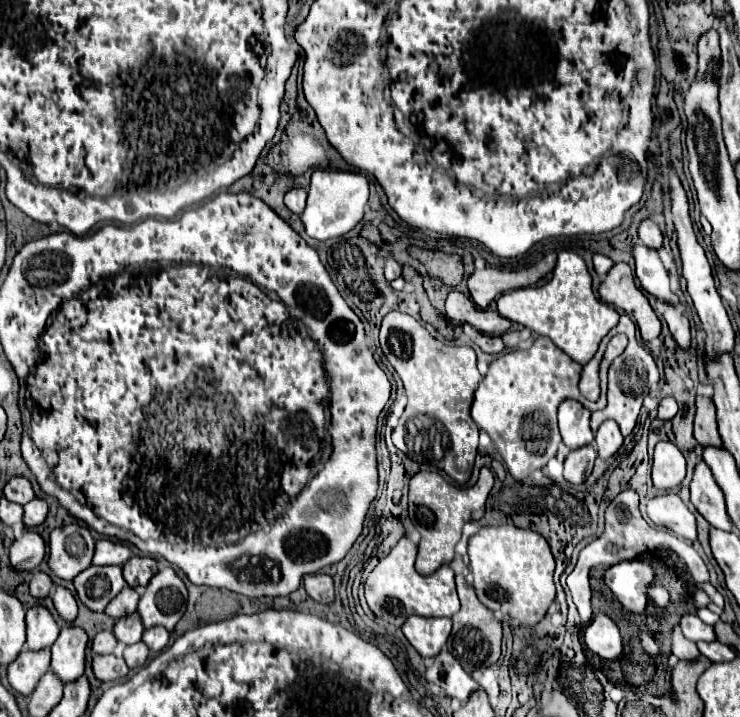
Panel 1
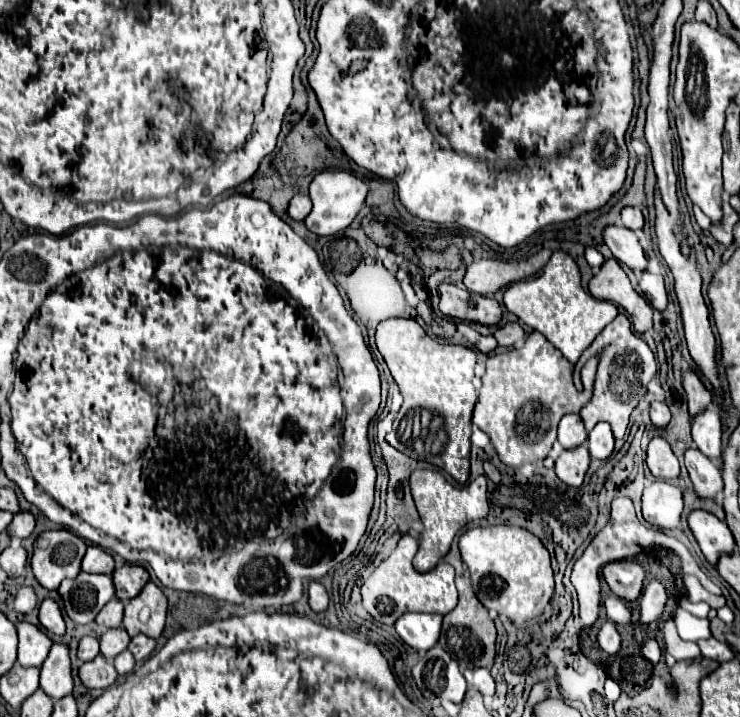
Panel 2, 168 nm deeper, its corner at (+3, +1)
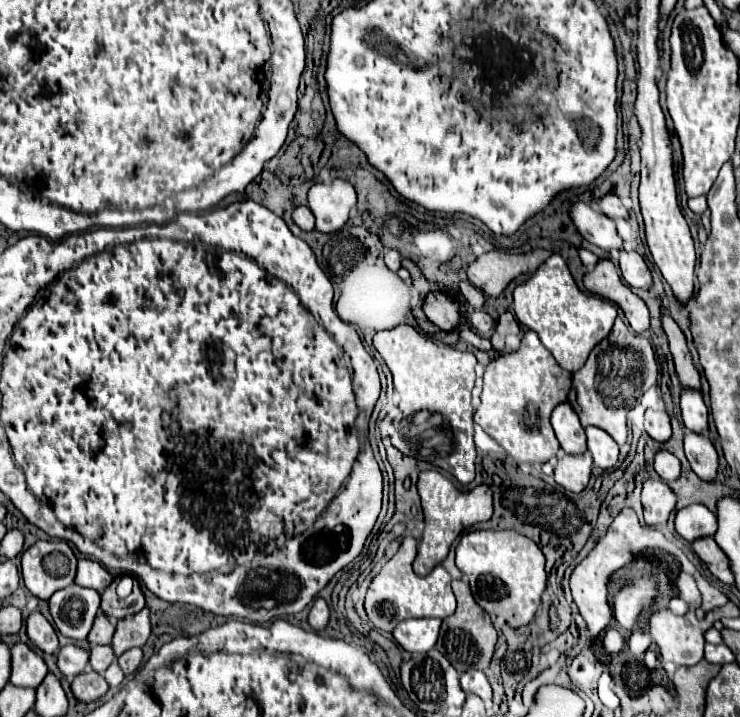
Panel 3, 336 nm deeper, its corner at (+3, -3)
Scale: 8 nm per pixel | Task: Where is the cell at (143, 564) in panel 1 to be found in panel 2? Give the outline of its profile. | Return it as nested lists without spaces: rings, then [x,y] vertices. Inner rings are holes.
[[[122,565],[120,569],[114,571],[114,589],[116,589],[116,599],[128,601],[140,595],[142,587],[148,581],[148,571],[140,565]]]

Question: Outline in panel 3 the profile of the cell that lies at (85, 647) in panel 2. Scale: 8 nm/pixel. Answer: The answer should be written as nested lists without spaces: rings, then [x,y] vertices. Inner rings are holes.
[[[76,645],[60,647],[58,649],[58,669],[68,679],[84,673],[86,669],[90,669],[90,651],[76,647]]]

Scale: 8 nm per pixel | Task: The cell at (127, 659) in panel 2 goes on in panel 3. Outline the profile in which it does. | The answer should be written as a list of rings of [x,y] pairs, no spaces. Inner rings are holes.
[[[116,661],[106,669],[104,677],[106,677],[106,681],[108,681],[110,687],[118,687],[124,681],[124,673],[122,673],[122,669],[120,669],[120,665]]]

